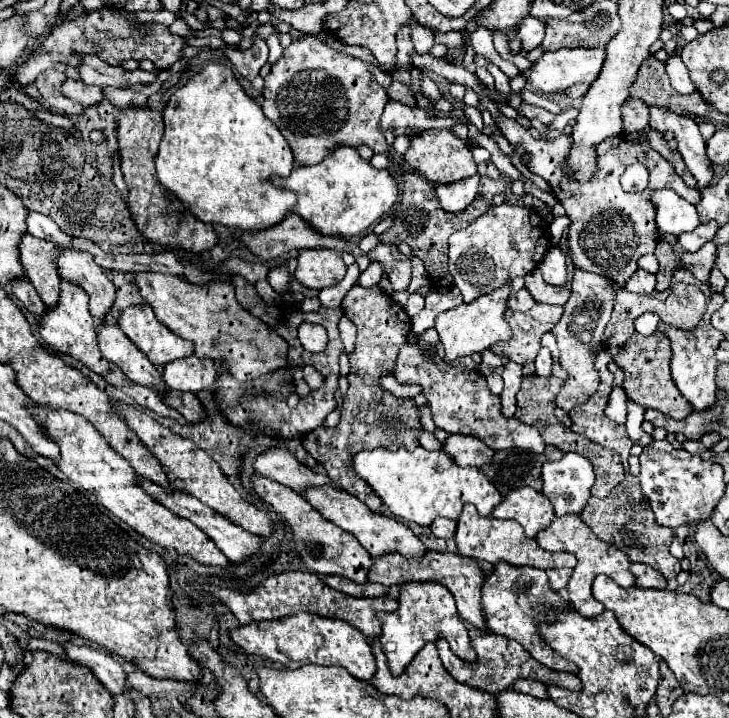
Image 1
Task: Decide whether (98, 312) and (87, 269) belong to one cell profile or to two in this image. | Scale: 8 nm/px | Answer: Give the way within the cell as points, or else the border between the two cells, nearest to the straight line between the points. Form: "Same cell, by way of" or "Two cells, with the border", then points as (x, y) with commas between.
Same cell, by way of (99, 291)

